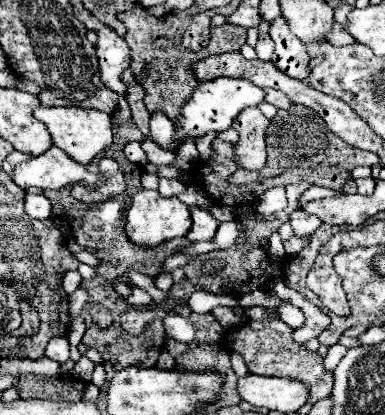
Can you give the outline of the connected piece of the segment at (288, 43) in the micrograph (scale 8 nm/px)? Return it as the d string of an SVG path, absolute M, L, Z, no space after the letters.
M278 17L270 25L270 37L276 45L272 63L286 75L290 75L294 79L304 79L306 67L310 63L310 55L306 51L306 45L296 35L292 35L284 17Z

